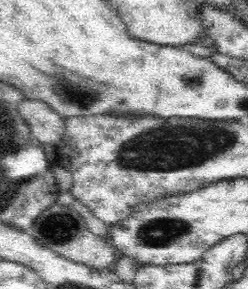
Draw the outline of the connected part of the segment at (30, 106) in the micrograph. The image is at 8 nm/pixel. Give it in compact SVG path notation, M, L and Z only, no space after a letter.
M22 99L18 113L26 119L31 134L40 144L59 145L64 131L64 119L52 107L36 99Z

